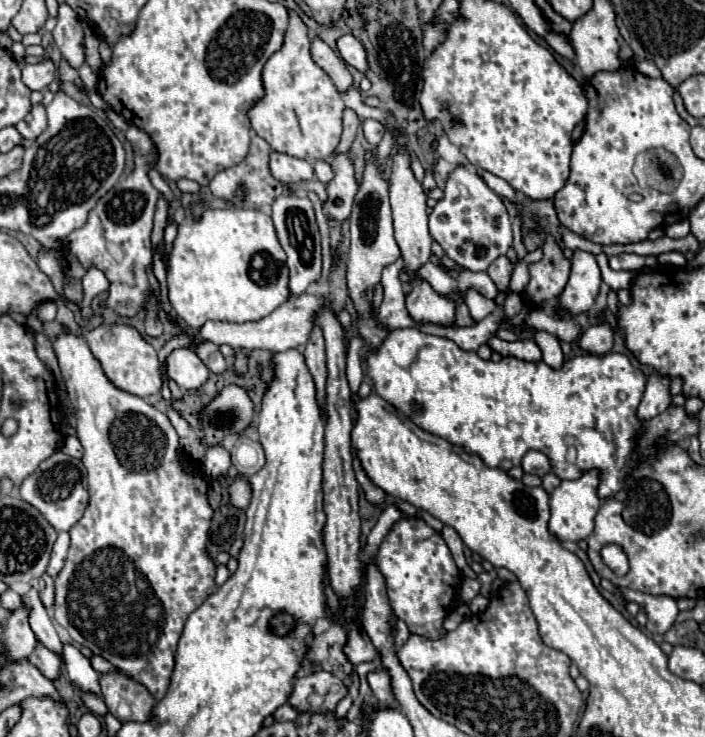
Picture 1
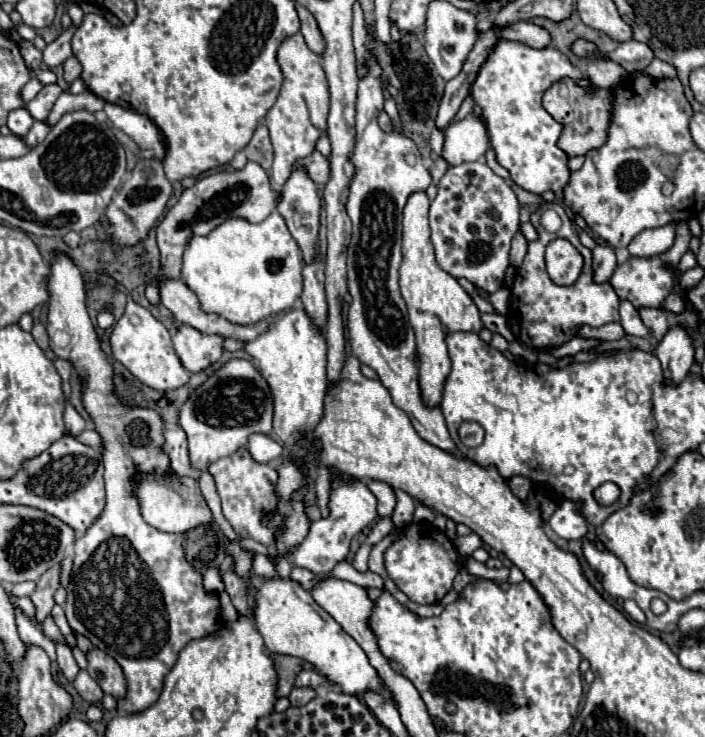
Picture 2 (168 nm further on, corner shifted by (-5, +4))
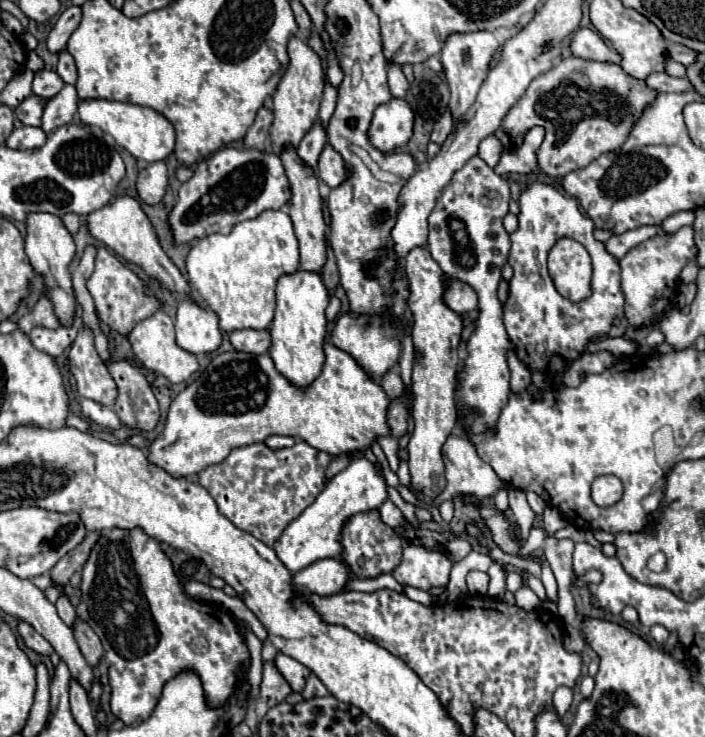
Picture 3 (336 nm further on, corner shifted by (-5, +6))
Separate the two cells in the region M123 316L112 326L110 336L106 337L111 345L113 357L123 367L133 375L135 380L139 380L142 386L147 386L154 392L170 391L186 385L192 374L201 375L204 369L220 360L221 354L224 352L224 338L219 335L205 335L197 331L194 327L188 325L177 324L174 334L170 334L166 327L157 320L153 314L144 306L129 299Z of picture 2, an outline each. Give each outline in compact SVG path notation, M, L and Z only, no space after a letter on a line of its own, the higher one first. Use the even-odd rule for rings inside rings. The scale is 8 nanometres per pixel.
M129 299L123 316L112 326L110 336L106 337L111 345L113 357L139 380L154 392L170 391L186 385L192 374L181 364L175 354L172 336L166 327L157 320L144 306Z
M177 324L172 334L175 354L191 374L201 375L204 369L220 360L224 352L224 338L219 335L205 335L194 327Z

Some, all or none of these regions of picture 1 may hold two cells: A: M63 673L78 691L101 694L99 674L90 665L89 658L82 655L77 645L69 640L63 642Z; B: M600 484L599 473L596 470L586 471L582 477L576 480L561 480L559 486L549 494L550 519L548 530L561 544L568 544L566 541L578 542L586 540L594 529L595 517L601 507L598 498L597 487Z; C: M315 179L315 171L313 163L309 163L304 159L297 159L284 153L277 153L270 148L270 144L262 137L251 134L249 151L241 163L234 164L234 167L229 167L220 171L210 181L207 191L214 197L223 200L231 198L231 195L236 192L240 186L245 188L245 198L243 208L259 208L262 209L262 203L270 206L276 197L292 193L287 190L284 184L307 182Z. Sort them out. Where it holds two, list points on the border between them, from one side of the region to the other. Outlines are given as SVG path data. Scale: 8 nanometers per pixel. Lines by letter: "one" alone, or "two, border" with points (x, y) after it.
A: one
B: one
C: two, border (271, 150), (268, 155), (269, 171), (283, 184)

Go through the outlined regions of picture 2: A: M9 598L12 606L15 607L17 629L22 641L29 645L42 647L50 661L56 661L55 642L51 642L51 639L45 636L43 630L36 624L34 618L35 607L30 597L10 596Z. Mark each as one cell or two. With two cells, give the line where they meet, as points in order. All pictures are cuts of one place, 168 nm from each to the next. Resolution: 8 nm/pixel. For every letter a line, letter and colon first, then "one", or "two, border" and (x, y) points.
A: two, border (15, 609), (19, 608), (35, 624)

